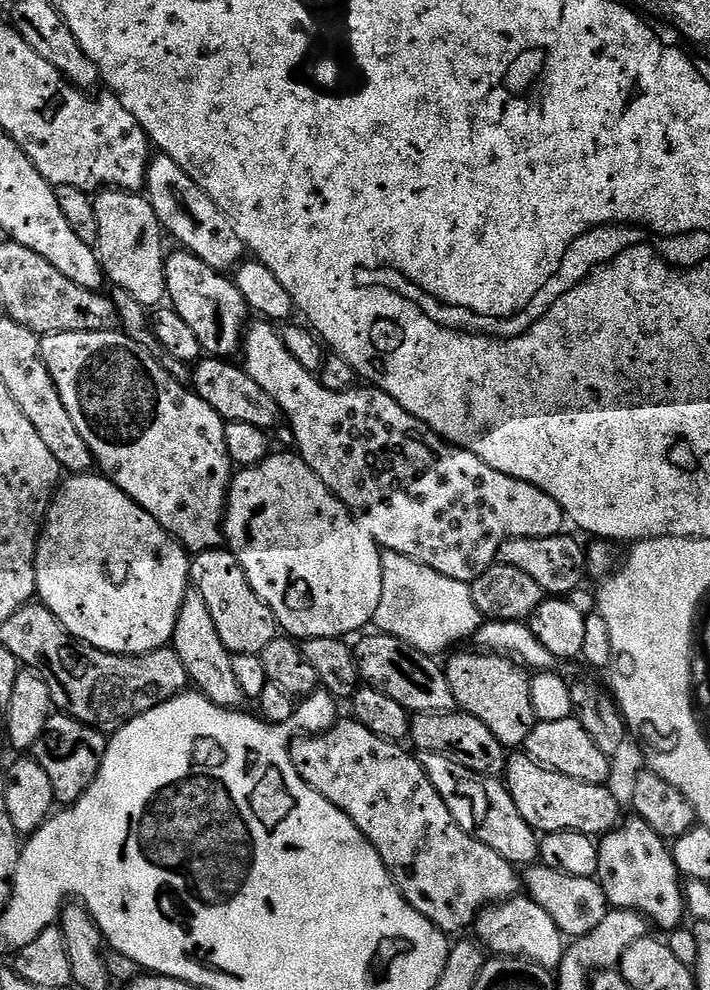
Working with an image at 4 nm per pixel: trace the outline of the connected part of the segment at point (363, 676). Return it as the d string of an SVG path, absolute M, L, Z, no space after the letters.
M361 635L361 640L354 644L360 679L367 687L382 690L382 694L394 698L394 702L398 702L398 706L402 706L410 714L457 711L450 682L443 667L439 663L436 665L437 661L433 657L422 650L414 650L414 646L393 636L375 635Z

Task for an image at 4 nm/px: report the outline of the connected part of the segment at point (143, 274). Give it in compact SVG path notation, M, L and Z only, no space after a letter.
M104 190L93 199L94 218L98 218L97 255L105 277L118 288L126 290L134 296L145 308L159 307L166 299L165 290L165 259L166 247L158 214L154 214L154 206L147 195L140 192L121 192L119 190Z

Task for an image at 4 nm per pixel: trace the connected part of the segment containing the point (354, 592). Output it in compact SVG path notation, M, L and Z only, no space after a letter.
M289 450L289 452L280 452L280 453L278 453L278 454L277 454L277 456L276 456L276 453L275 453L275 454L270 454L270 455L268 455L268 457L266 457L266 459L264 459L264 461L262 461L262 462L261 462L261 463L260 463L260 464L255 464L255 465L254 465L254 466L253 466L253 468L240 468L240 469L239 469L239 471L237 471L237 472L236 472L236 473L235 473L235 475L233 475L233 477L232 477L232 487L231 487L231 488L229 488L229 489L228 489L228 507L227 507L227 509L226 509L226 513L225 513L225 515L224 515L224 539L225 539L225 541L226 541L226 547L227 547L227 549L228 549L228 551L229 551L229 552L232 552L232 553L233 553L233 554L234 554L234 558L238 558L238 562L239 562L239 563L240 563L240 565L241 565L241 566L242 566L242 570L246 570L246 578L250 578L250 586L254 586L254 594L258 594L258 598L262 598L262 602L266 602L266 603L267 603L267 604L268 604L268 605L269 605L269 606L270 606L270 610L271 610L271 611L272 611L272 613L274 613L274 614L275 614L275 615L276 615L276 623L277 623L277 625L279 625L279 627L280 627L280 628L281 628L281 629L283 629L283 631L284 631L284 632L285 632L285 633L287 633L287 635L288 635L288 636L289 636L289 637L292 637L292 638L295 638L295 639L296 639L296 640L297 640L297 641L300 641L300 642L303 642L303 641L306 641L306 640L309 640L309 639L310 639L310 638L330 638L330 637L331 637L331 636L335 636L335 637L337 637L337 638L348 638L348 637L351 637L351 635L350 635L350 634L351 634L351 632L356 632L356 631L357 631L357 632L356 632L356 633L359 633L359 632L360 632L360 631L361 631L361 630L364 630L364 629L360 629L360 630L359 630L359 628L364 628L364 627L366 627L366 626L367 626L367 624L369 624L369 625L371 625L371 624L372 624L372 623L373 623L373 621L375 621L375 619L376 619L376 611L377 611L377 610L378 610L378 602L382 602L382 562L381 562L381 561L380 561L380 554L381 554L381 551L382 551L382 549L381 549L381 547L380 547L380 545L379 545L379 544L376 544L376 543L375 543L375 542L374 542L374 538L370 538L370 534L366 534L366 530L362 530L362 526L358 526L358 525L357 525L357 524L356 524L356 521L355 521L355 520L353 520L353 519L352 519L352 517L351 517L351 516L349 516L349 515L348 515L348 507L347 507L347 506L346 506L346 505L345 505L345 504L343 504L343 502L341 502L341 501L340 501L340 499L339 499L339 498L338 498L338 497L337 497L337 496L335 496L335 494L334 494L334 493L332 493L332 491L331 491L331 490L330 490L330 489L328 489L328 487L326 487L326 486L325 486L325 485L324 485L324 483L323 483L323 482L322 482L322 478L318 478L318 474L314 474L314 470L310 470L310 466L306 466L306 462L305 462L305 461L304 461L304 460L303 460L303 459L302 459L302 457L301 457L301 456L300 456L300 455L298 455L298 454L297 454L297 453L296 453L296 452L295 452L295 451L292 451L292 450Z

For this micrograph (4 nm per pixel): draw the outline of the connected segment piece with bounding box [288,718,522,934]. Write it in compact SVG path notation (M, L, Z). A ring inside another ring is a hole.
M340 718L332 728L316 735L301 735L301 740L293 739L288 753L294 762L294 770L322 800L334 802L362 830L362 834L378 850L382 862L388 867L392 881L398 890L438 930L455 934L463 928L471 929L477 916L489 904L500 904L511 900L522 888L522 876L502 854L490 850L486 842L478 842L446 810L446 802L434 790L426 770L415 755L404 749L397 741L378 738L374 730L366 730L354 718Z

